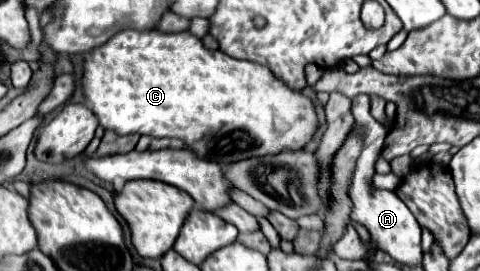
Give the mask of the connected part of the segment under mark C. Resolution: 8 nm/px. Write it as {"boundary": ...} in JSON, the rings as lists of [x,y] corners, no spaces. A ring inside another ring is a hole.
{"boundary":[[[123,29],[115,33],[113,39],[83,55],[81,89],[103,129],[115,131],[117,135],[139,133],[151,137],[175,137],[185,141],[197,157],[215,163],[275,155],[283,149],[299,151],[317,129],[313,103],[301,91],[289,89],[265,65],[205,49],[201,39],[187,31],[161,33],[157,29]]]}

